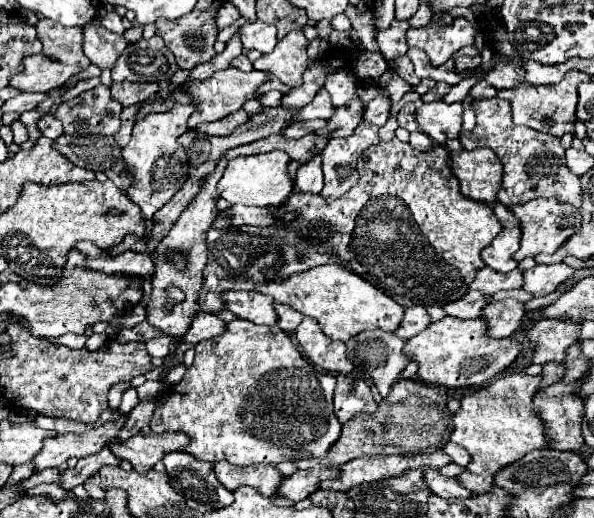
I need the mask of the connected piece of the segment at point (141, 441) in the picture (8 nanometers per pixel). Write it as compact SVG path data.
M138 433L124 443L110 443L108 447L120 459L128 459L138 473L148 473L166 453L186 451L190 437L186 433Z

